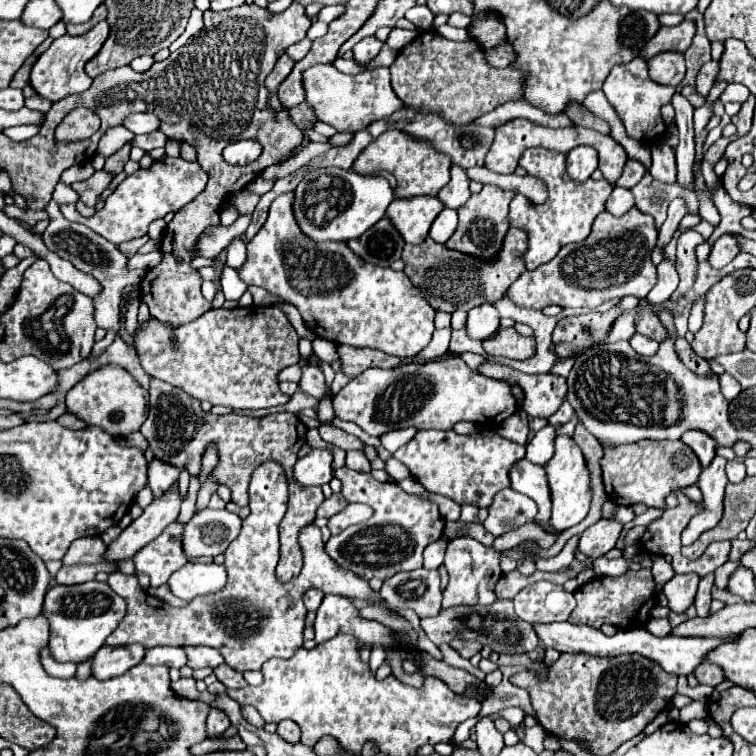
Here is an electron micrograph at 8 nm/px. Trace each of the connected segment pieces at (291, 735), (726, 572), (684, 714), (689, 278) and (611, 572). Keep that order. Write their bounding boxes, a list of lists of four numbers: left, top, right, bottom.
[[278,720,300,744],[714,562,740,590],[680,702,708,724],[672,230,704,300],[592,556,630,576]]

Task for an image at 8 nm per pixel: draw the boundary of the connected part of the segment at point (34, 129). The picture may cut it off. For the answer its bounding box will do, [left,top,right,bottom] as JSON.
[4,125,39,142]

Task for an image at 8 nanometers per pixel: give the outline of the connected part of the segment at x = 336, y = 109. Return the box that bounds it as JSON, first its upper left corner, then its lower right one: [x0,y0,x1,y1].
[304,64,402,132]

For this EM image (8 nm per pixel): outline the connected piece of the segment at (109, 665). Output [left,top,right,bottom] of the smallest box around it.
[92,644,146,680]

